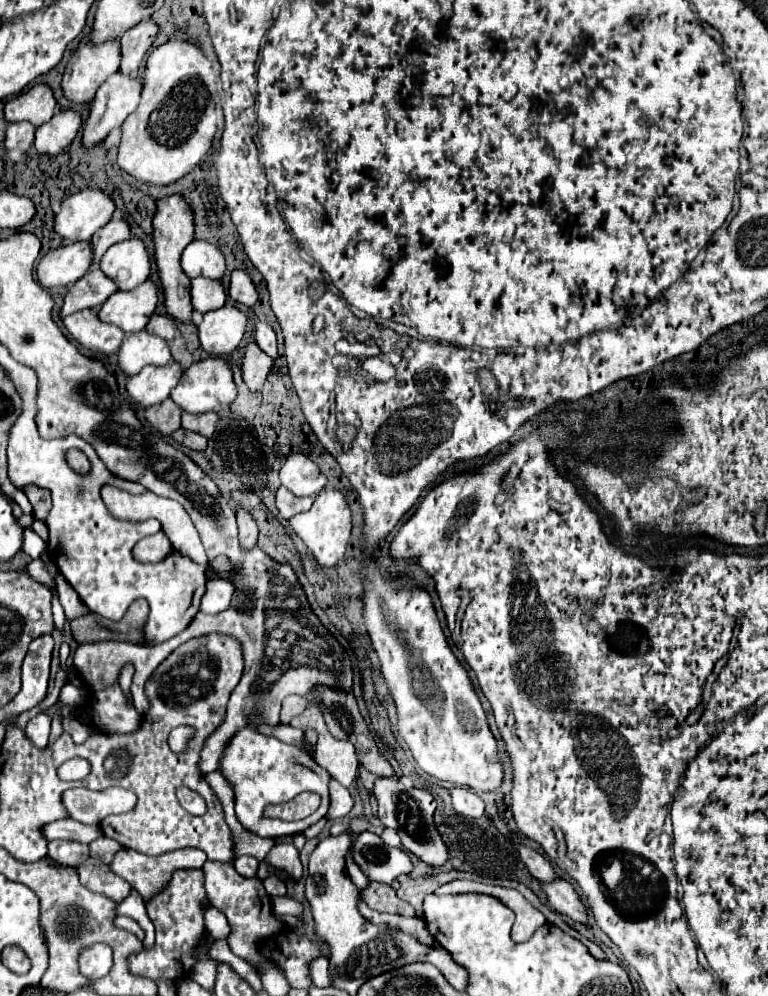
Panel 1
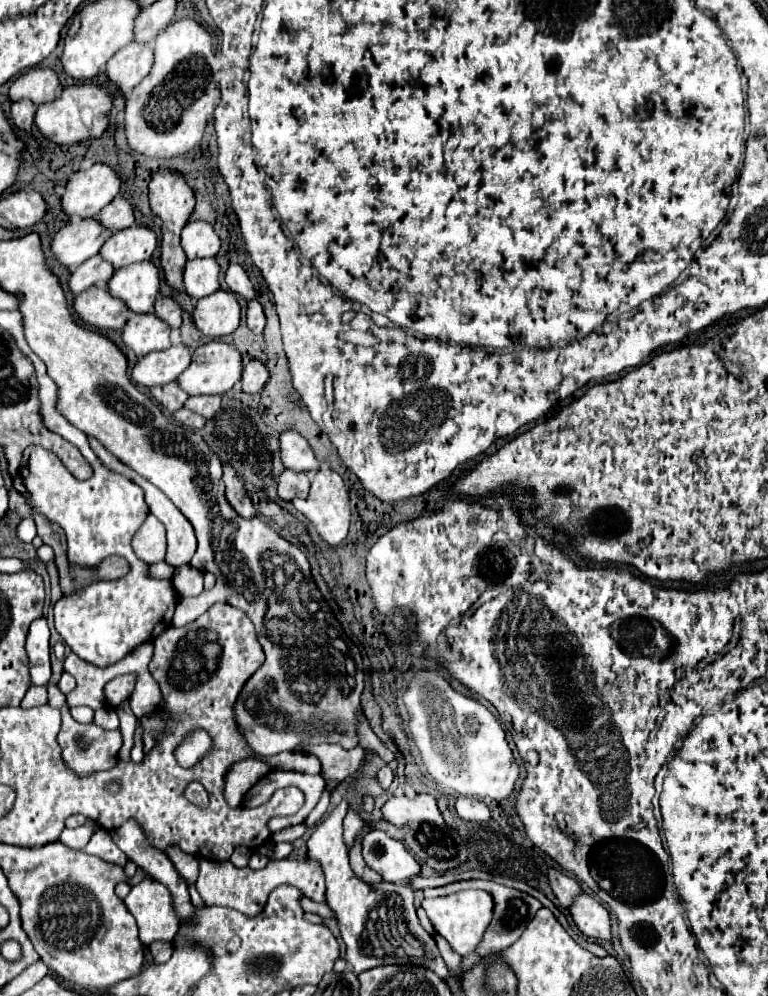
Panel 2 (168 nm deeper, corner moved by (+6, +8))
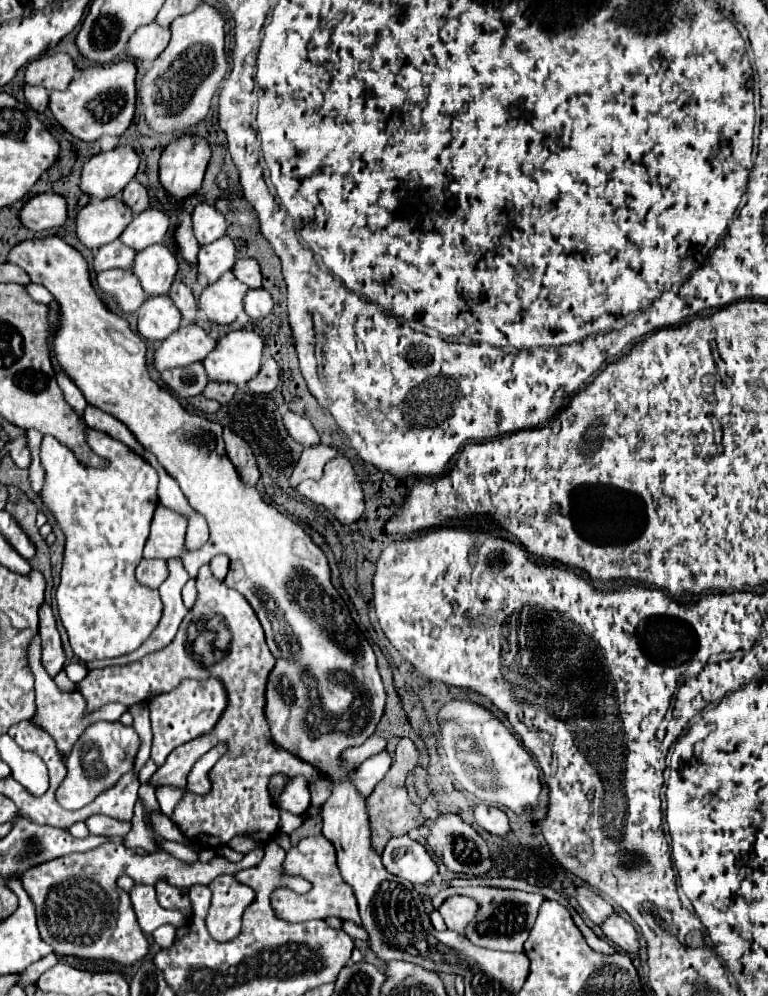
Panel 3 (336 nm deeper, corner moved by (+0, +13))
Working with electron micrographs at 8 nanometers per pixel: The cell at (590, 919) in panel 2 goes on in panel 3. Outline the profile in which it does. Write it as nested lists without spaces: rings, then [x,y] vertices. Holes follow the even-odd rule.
[[[610,914],[606,918],[606,922],[600,924],[600,930],[604,932],[604,936],[608,940],[612,940],[618,948],[630,952],[630,954],[638,954],[638,940],[636,940],[636,930],[634,926],[624,920],[620,914]]]

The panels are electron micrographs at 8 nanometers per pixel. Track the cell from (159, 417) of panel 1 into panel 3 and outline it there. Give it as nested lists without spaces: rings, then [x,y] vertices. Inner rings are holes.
[[[200,362],[184,366],[184,368],[174,368],[162,372],[162,382],[178,396],[178,398],[192,398],[198,396],[204,386],[208,384],[206,372]]]

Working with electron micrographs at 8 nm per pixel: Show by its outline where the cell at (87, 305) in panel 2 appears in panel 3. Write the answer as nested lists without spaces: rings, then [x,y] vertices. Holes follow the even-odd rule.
[[[106,270],[96,276],[98,288],[116,300],[118,308],[124,314],[134,314],[142,302],[146,300],[146,294],[138,282],[138,278],[130,270]]]

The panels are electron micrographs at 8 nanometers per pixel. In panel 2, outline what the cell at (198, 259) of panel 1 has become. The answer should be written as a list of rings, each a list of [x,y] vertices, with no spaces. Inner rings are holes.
[[[190,221],[182,229],[182,247],[188,259],[198,257],[216,257],[220,249],[220,237],[216,235],[214,227],[206,221]]]

